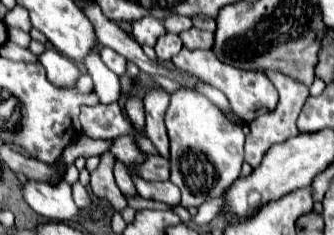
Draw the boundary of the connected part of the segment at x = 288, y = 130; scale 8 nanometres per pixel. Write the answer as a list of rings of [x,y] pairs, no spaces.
[[[263,71],[263,73],[265,73],[265,75],[271,79],[271,83],[277,87],[279,103],[277,103],[277,109],[275,109],[273,113],[263,115],[263,117],[257,117],[253,123],[249,123],[249,129],[251,129],[251,131],[249,131],[247,143],[245,143],[245,161],[247,161],[253,169],[261,163],[261,159],[263,159],[263,155],[269,151],[269,147],[273,147],[273,145],[281,143],[283,139],[289,139],[289,137],[293,137],[293,135],[299,133],[295,121],[297,121],[297,115],[299,115],[299,111],[301,111],[301,107],[303,107],[303,95],[307,95],[307,85],[303,85],[303,83],[299,83],[299,81],[295,81],[295,79],[285,79],[283,73],[275,73],[275,71]]]

